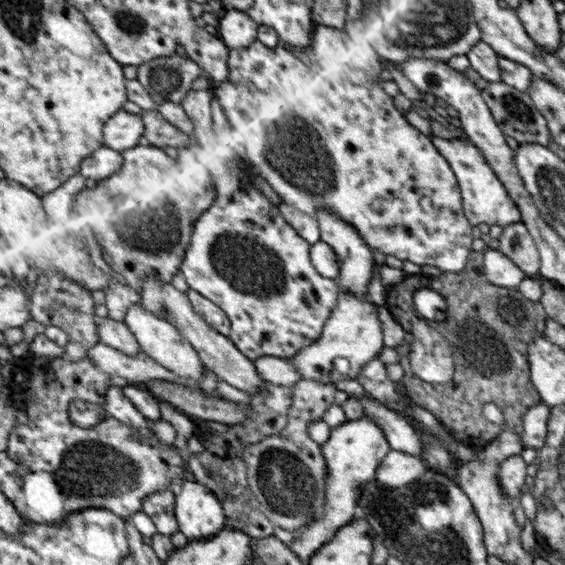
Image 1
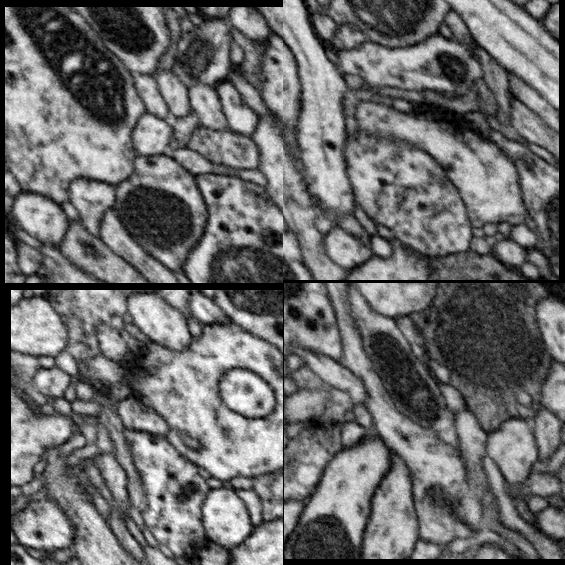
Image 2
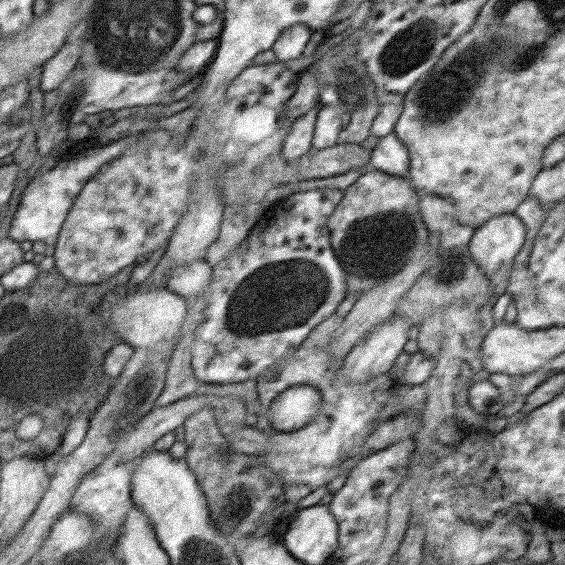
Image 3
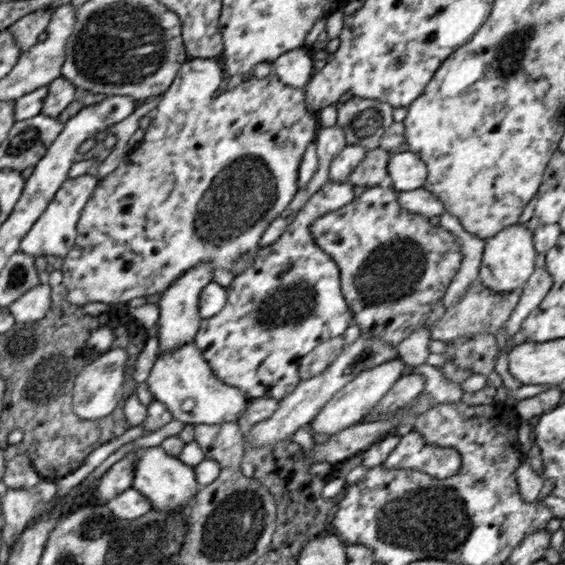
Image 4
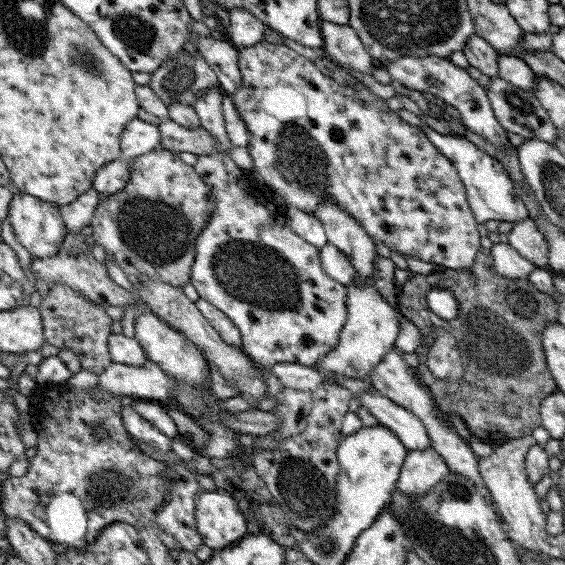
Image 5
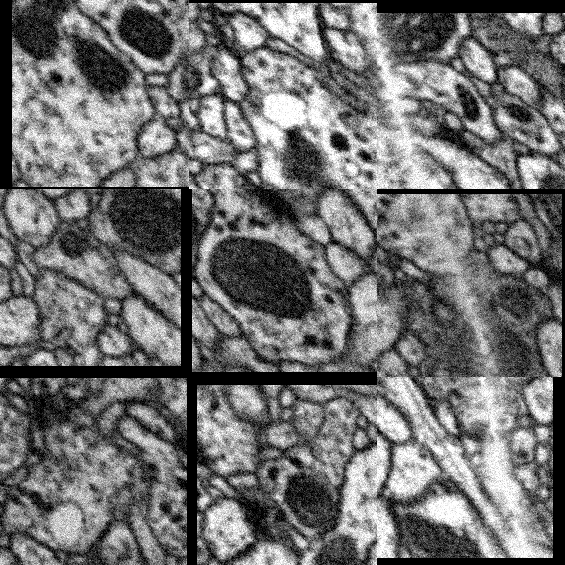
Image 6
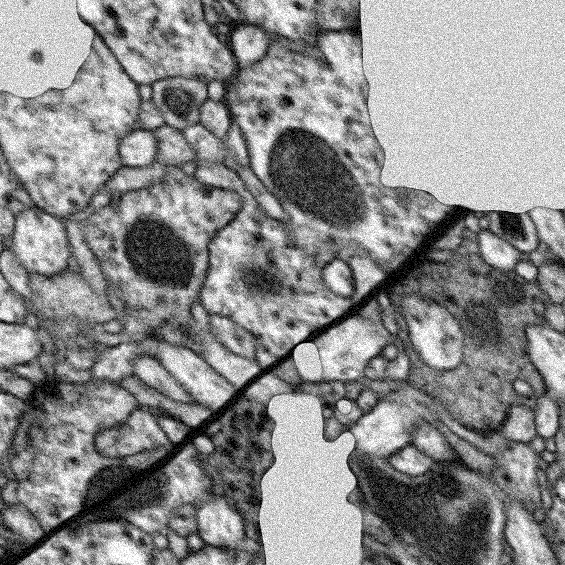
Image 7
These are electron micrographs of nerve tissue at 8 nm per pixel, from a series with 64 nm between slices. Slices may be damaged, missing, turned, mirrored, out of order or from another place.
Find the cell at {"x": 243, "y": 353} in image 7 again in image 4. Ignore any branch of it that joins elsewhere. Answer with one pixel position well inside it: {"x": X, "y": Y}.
{"x": 319, "y": 358}

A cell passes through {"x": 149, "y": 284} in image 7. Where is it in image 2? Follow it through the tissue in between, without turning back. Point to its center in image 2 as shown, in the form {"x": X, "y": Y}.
{"x": 161, "y": 204}

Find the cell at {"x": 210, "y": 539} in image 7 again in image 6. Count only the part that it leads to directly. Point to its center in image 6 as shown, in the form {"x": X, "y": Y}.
{"x": 226, "y": 529}

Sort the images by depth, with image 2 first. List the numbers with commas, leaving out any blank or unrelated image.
2, 3, 6, 5, 1, 4, 7

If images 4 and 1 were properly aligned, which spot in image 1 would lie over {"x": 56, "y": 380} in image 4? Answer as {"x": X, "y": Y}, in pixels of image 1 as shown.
{"x": 474, "y": 347}

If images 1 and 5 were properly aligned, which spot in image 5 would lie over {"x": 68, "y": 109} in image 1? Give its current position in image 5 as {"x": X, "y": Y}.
{"x": 80, "y": 122}

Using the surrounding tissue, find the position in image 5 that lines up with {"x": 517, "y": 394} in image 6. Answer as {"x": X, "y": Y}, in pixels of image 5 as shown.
{"x": 532, "y": 407}

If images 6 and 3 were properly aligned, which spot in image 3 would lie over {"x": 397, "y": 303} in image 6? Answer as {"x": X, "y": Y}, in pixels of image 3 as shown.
{"x": 134, "y": 312}

